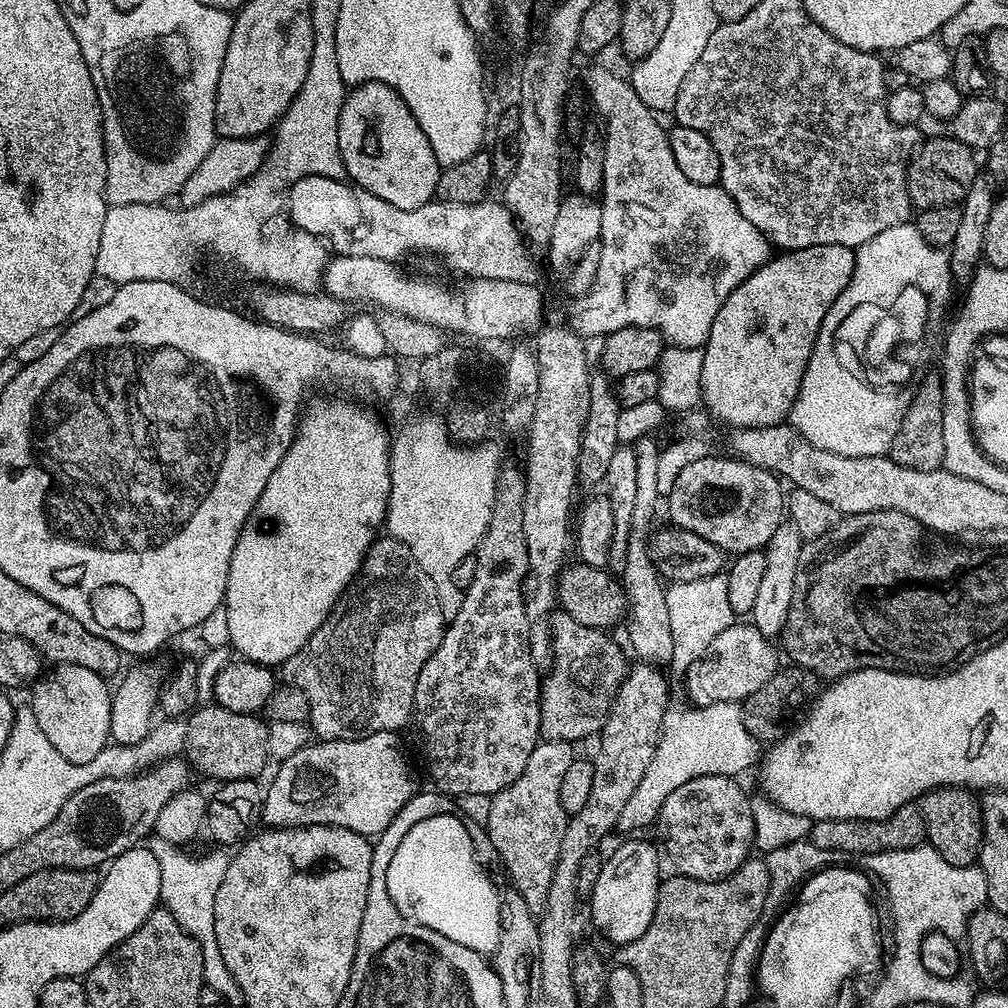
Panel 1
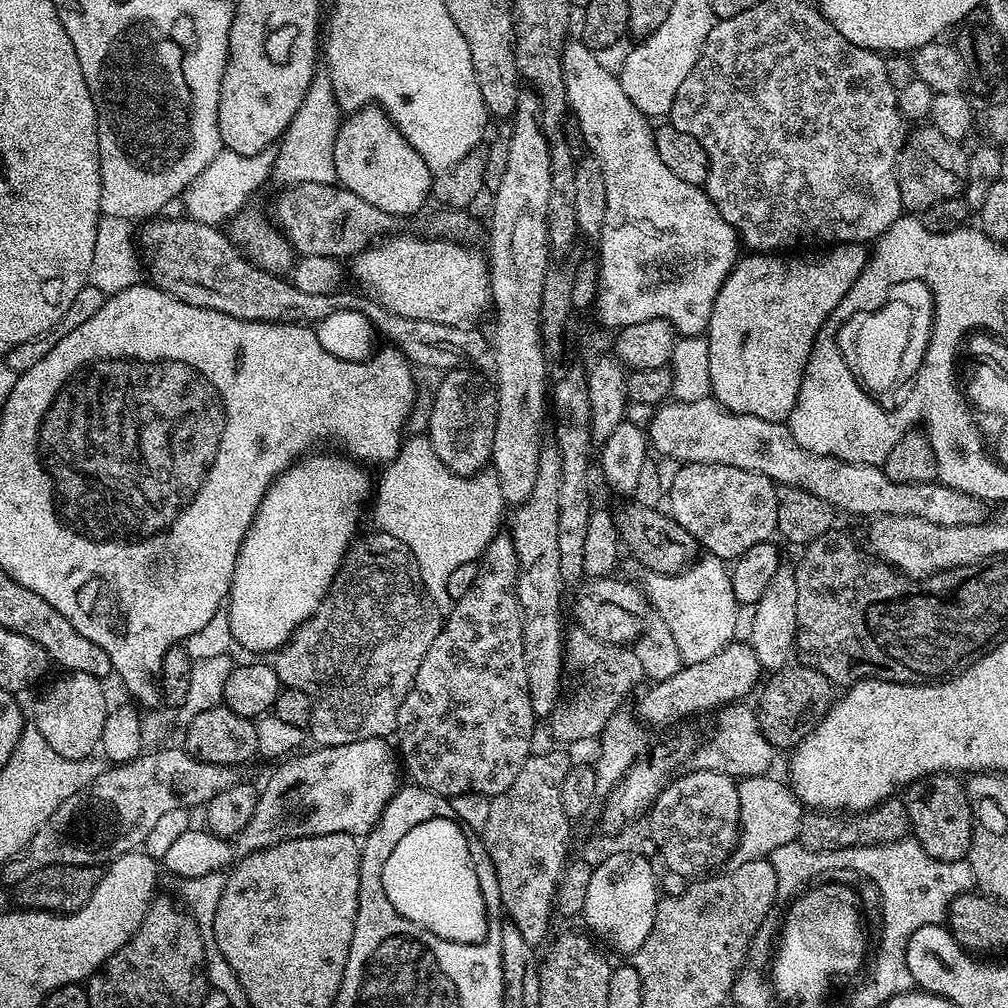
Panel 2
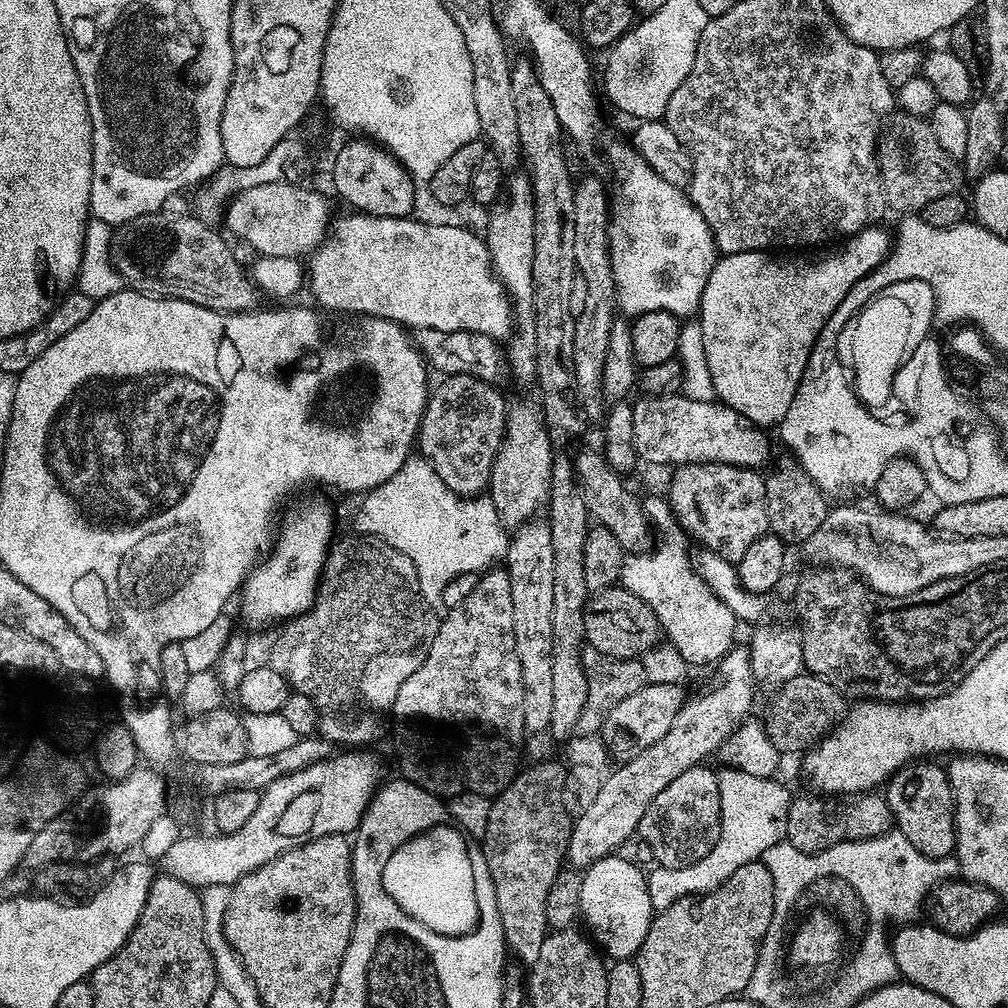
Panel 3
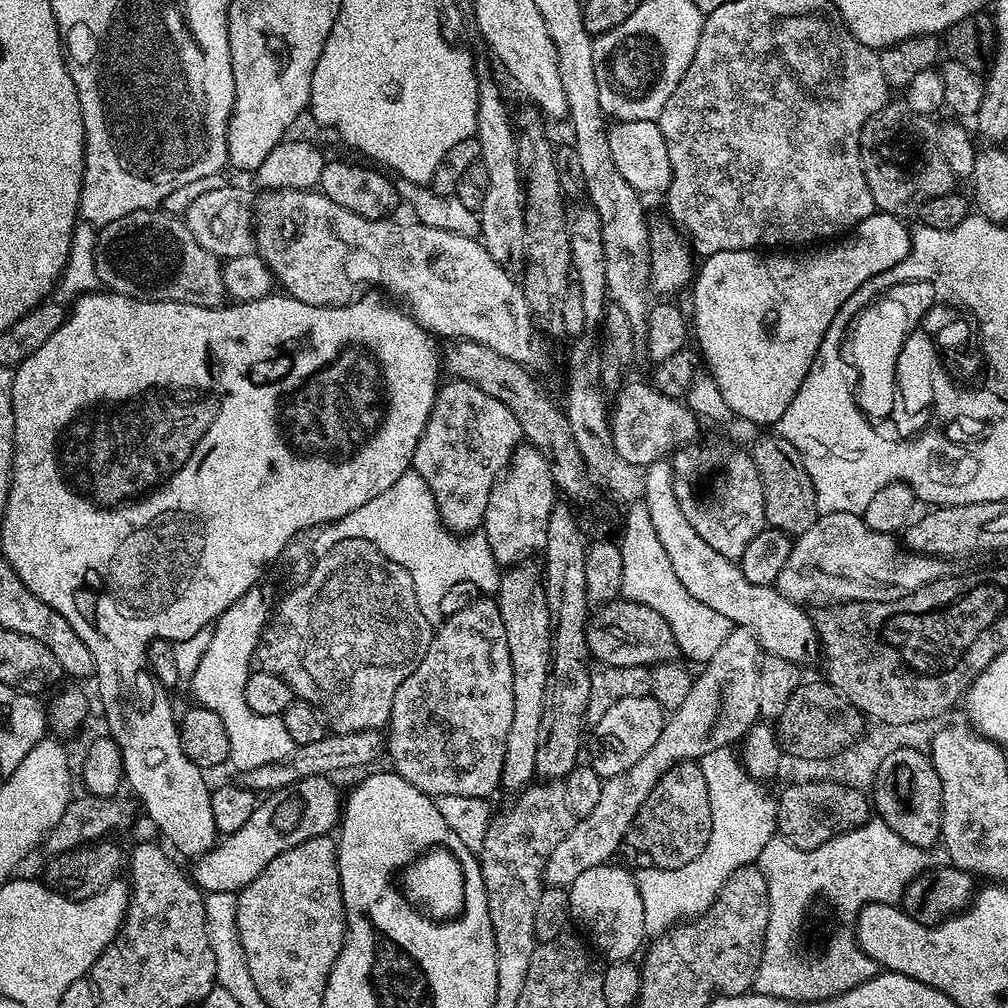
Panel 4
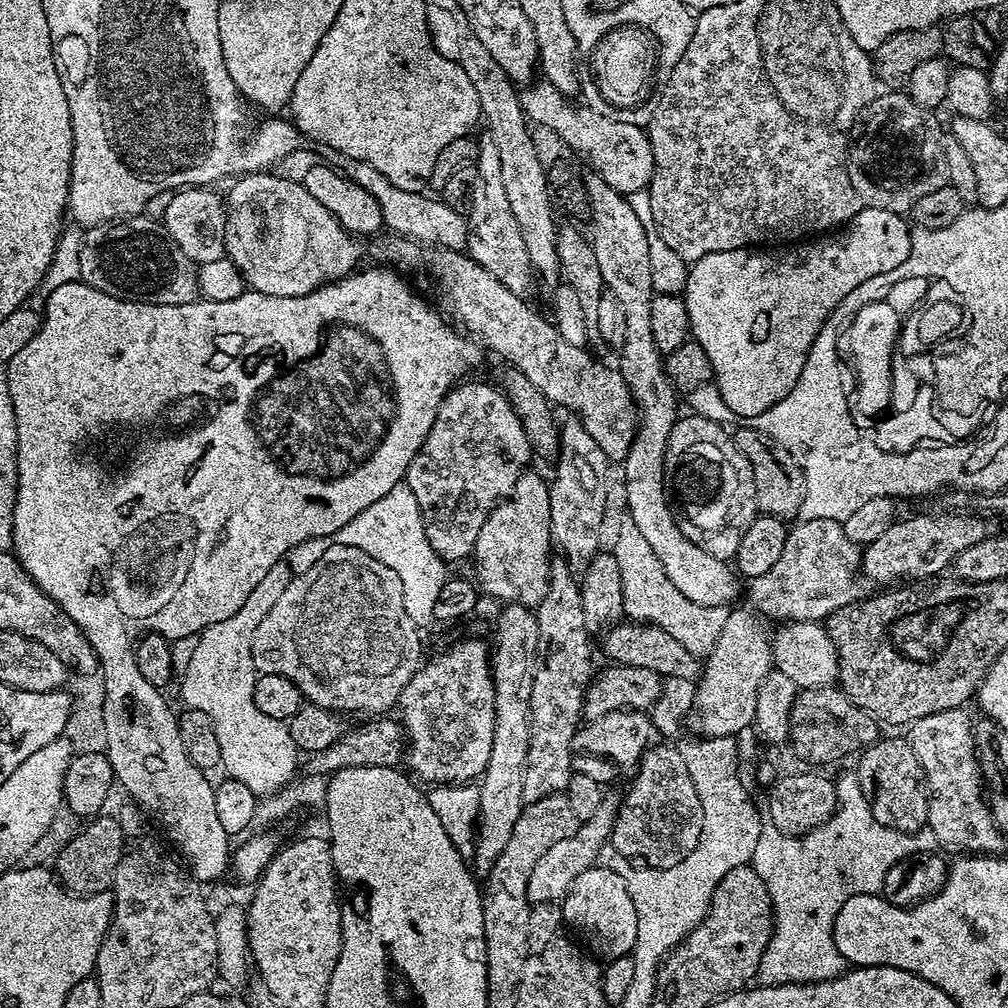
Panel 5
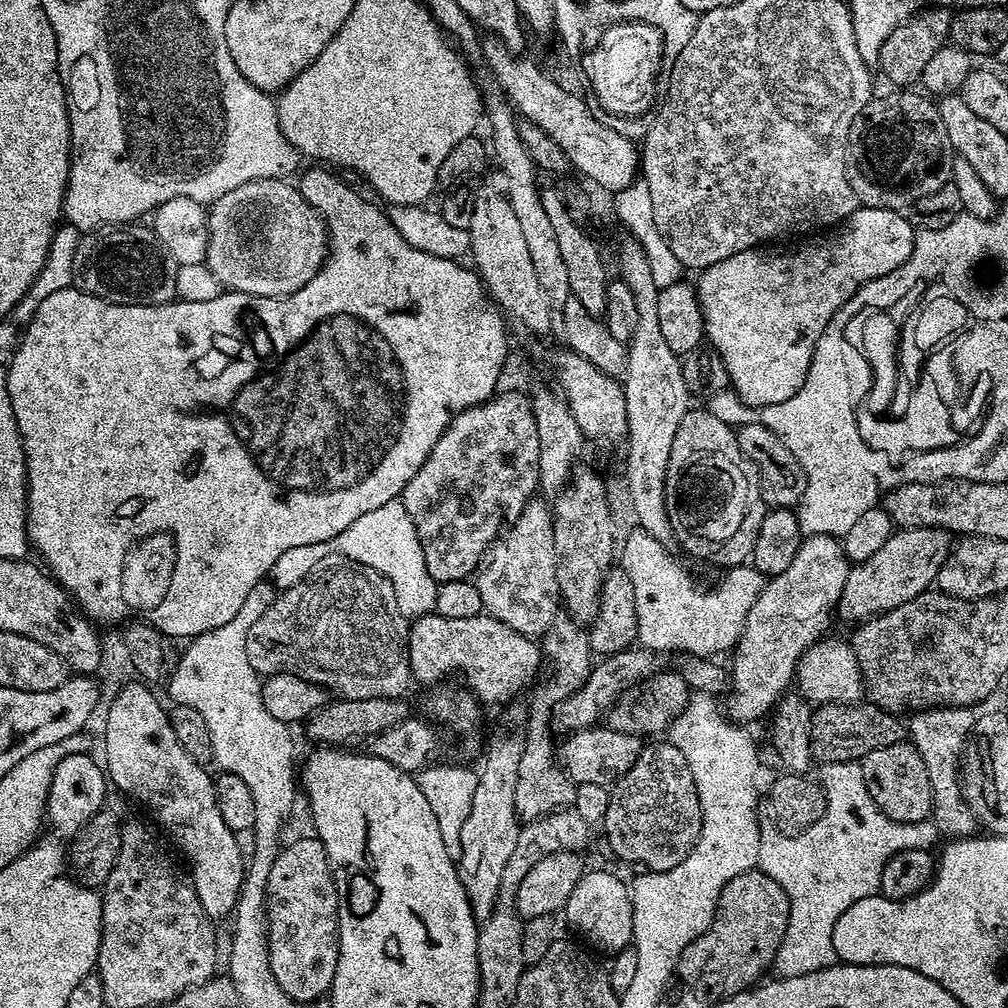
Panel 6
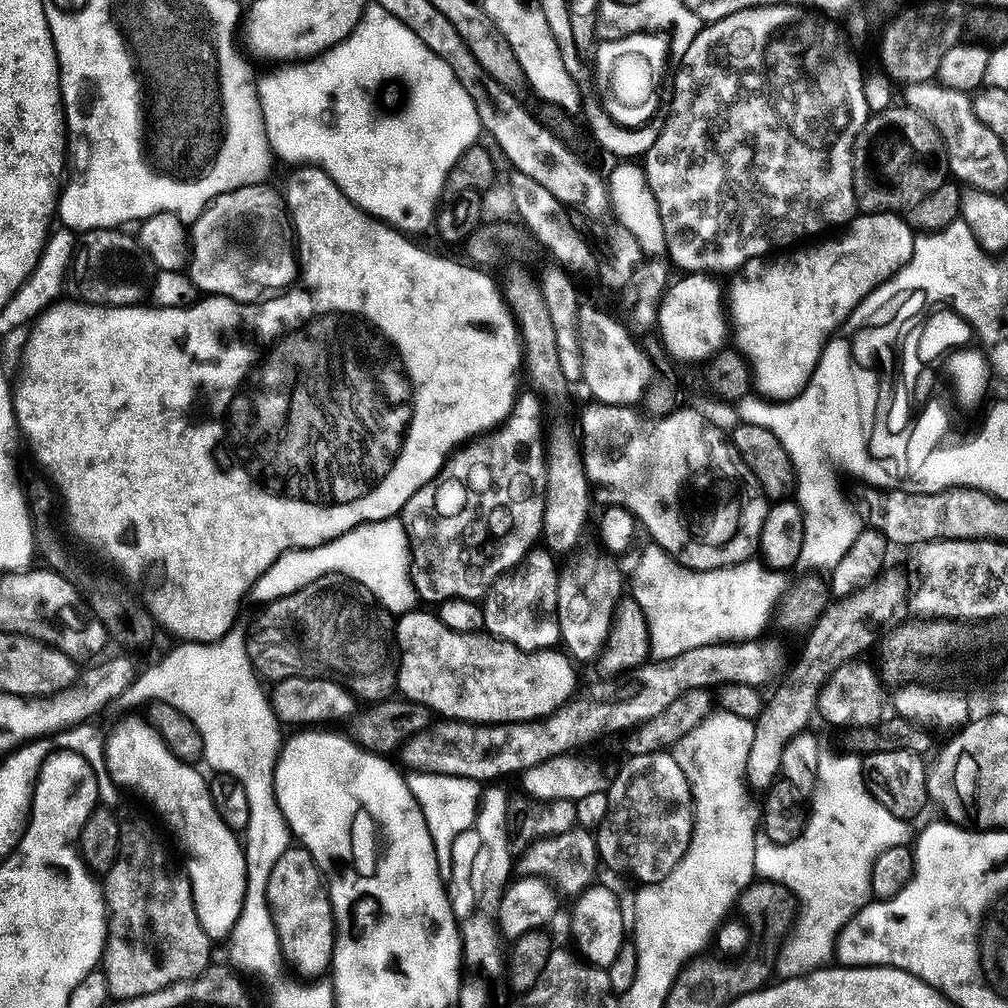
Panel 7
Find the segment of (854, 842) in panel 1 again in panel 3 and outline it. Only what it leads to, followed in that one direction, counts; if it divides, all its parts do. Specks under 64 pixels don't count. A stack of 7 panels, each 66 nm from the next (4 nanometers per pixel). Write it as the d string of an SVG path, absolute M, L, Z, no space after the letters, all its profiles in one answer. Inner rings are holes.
M869 790L859 794L797 795L792 801L786 818L786 840L800 852L813 854L824 852L830 846L838 846L851 840L869 840L893 831L894 821L890 806L883 795Z

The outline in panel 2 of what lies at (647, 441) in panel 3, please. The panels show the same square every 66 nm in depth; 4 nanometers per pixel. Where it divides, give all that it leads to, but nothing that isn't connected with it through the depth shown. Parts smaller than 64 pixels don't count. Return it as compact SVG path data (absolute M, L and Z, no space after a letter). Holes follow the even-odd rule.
M715 398L686 402L669 399L653 411L646 425L646 435L651 451L657 457L670 457L684 464L721 464L722 466L738 466L738 470L750 470L770 478L777 485L789 488L801 488L818 498L822 498L841 513L849 512L852 516L917 516L926 518L942 526L958 526L959 524L985 523L985 501L970 493L948 488L939 482L927 484L903 484L894 482L885 474L883 467L875 464L851 464L845 460L835 460L832 456L819 456L802 446L792 436L787 423L779 420L756 418L750 414L738 414L724 408Z

